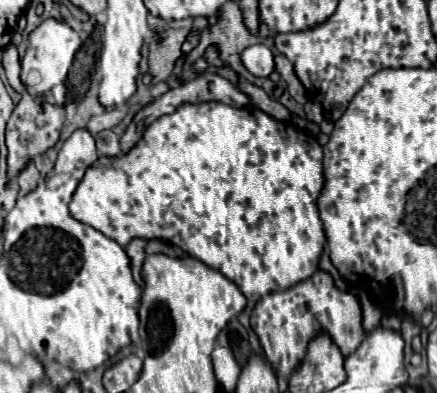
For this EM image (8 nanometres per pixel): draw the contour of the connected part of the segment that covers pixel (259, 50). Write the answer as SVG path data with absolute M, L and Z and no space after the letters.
M258 43L242 51L242 63L254 77L268 77L274 71L274 53Z

